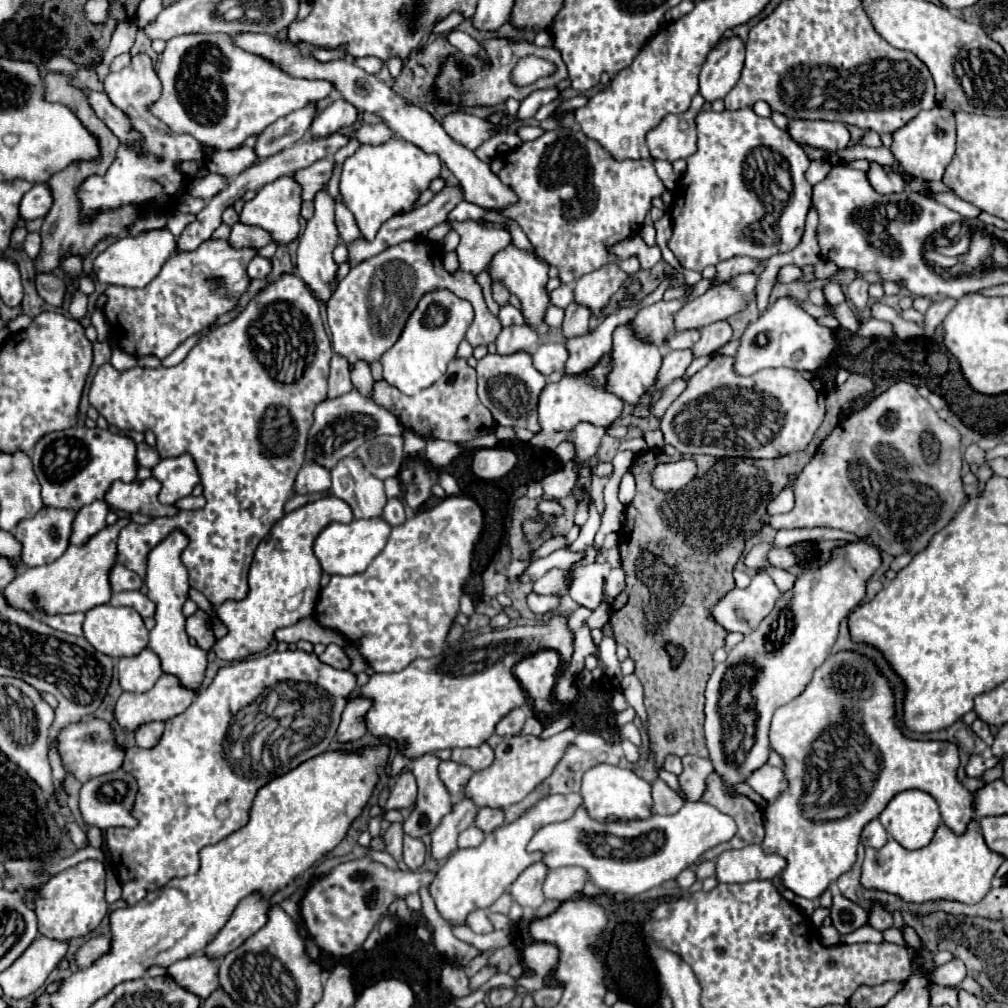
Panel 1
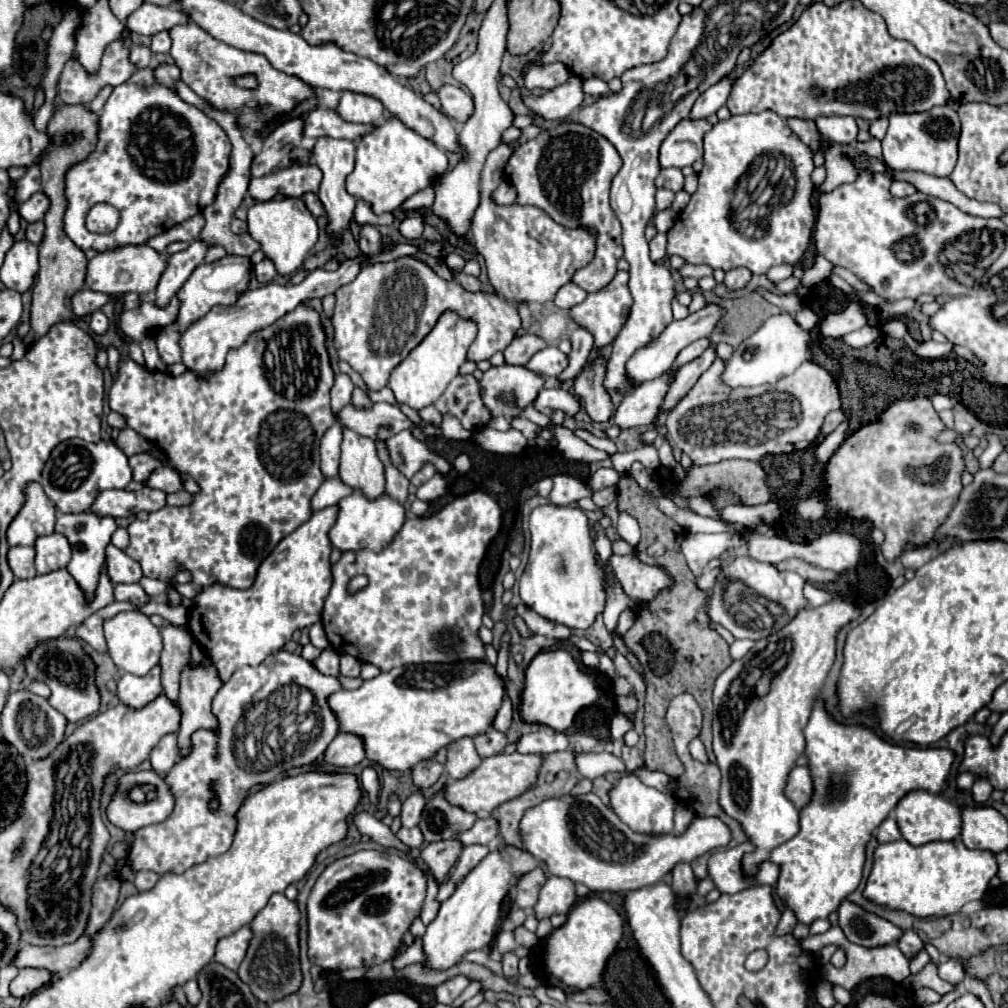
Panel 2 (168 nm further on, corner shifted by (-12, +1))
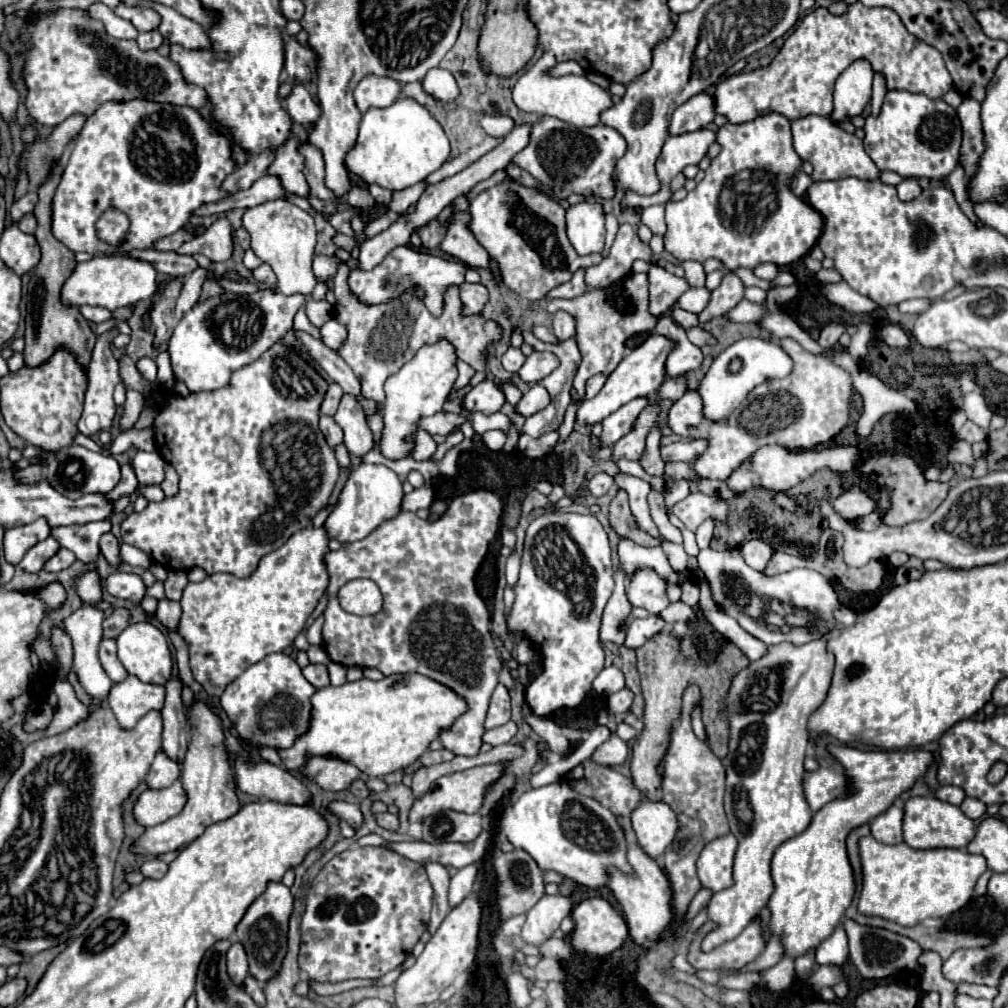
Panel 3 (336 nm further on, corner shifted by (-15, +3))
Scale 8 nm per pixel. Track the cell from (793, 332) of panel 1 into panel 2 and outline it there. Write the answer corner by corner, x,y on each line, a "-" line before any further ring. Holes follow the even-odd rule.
778,314
768,318
750,338
746,338
730,356
722,372
722,382
730,388
750,388
790,376
804,360
812,360
810,332
802,330
790,314

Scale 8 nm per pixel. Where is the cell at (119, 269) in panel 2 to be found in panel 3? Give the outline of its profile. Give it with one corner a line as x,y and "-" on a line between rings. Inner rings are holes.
115,254
115,256
95,256
89,262
81,262
73,274
67,278
63,286
63,304
65,306
103,306
107,310
117,310
123,306
129,306
139,300
147,300
157,292
157,270
153,264
141,258
133,258
127,254

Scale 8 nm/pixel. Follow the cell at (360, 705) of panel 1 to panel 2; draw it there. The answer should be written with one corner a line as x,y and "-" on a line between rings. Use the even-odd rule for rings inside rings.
338,734
324,752
324,762
336,768
352,768
364,758
364,746
356,736

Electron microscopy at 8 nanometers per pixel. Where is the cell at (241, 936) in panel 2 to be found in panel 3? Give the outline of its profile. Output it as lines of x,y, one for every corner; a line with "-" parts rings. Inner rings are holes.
233,942
231,950
227,952
227,970
237,984
243,984
247,976
247,954
243,946
239,946
239,942

